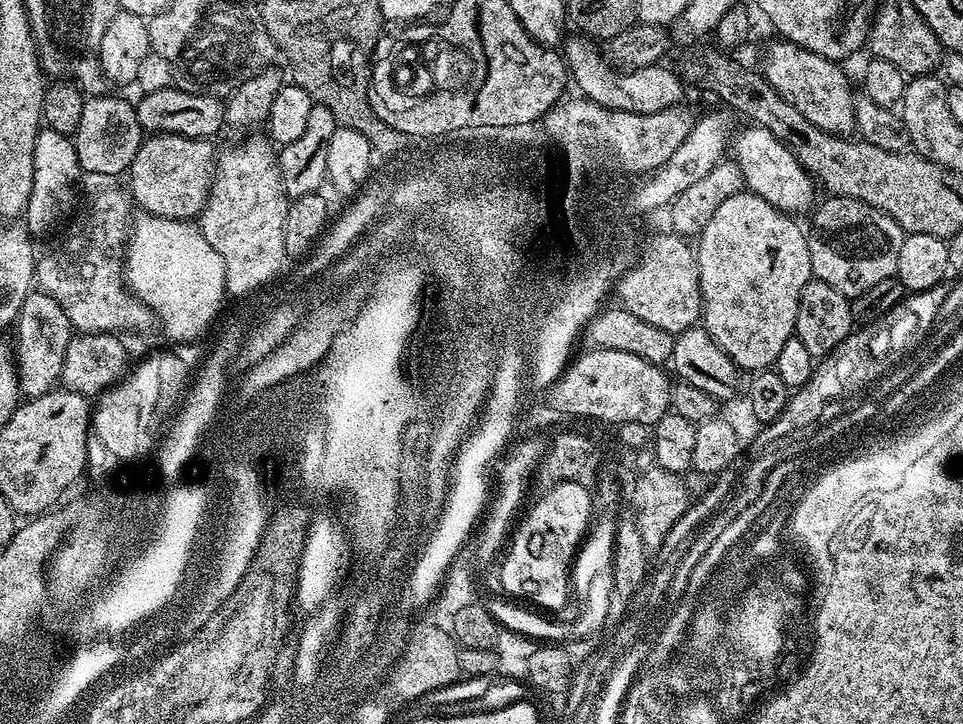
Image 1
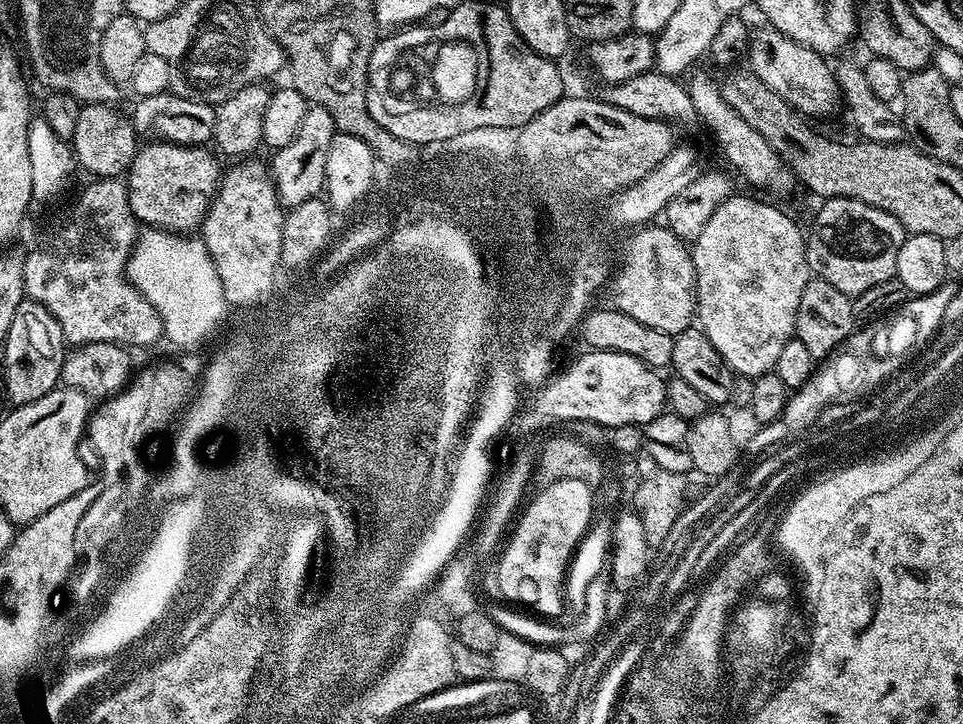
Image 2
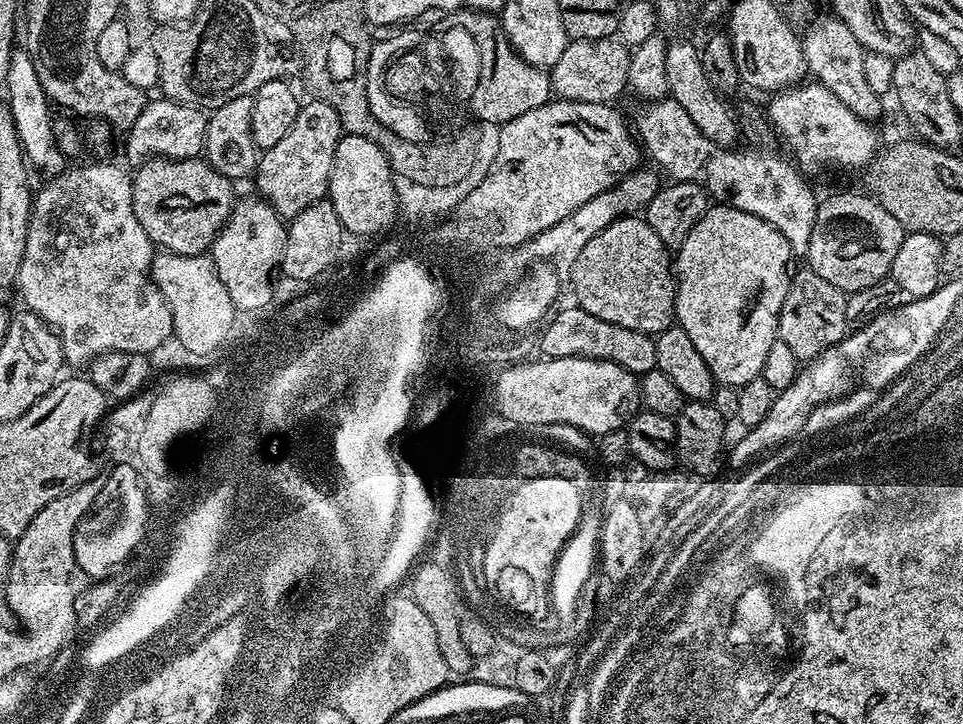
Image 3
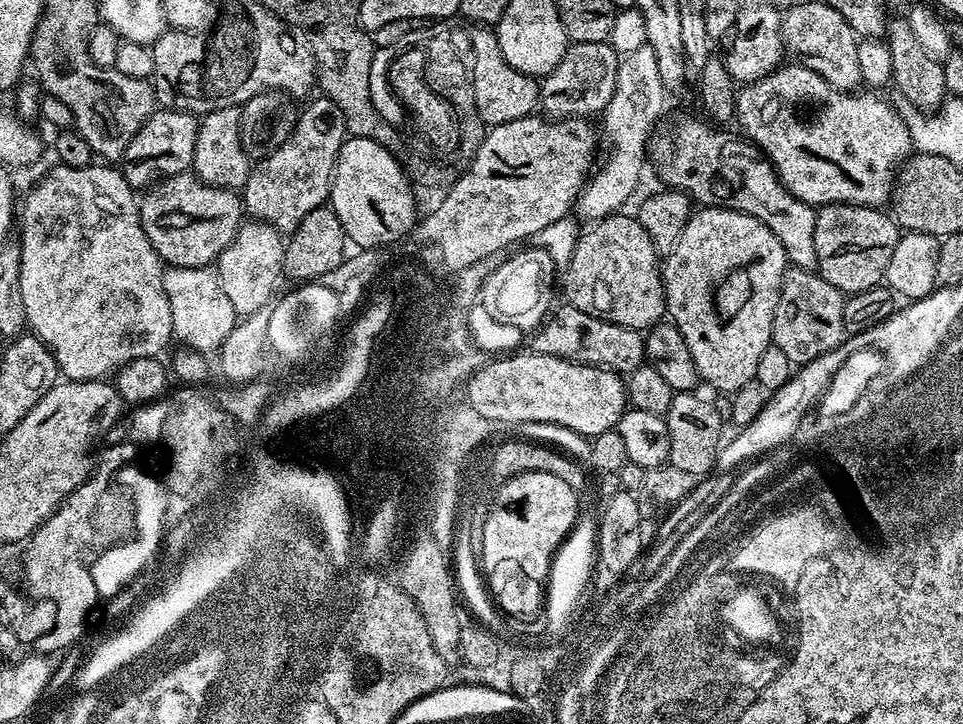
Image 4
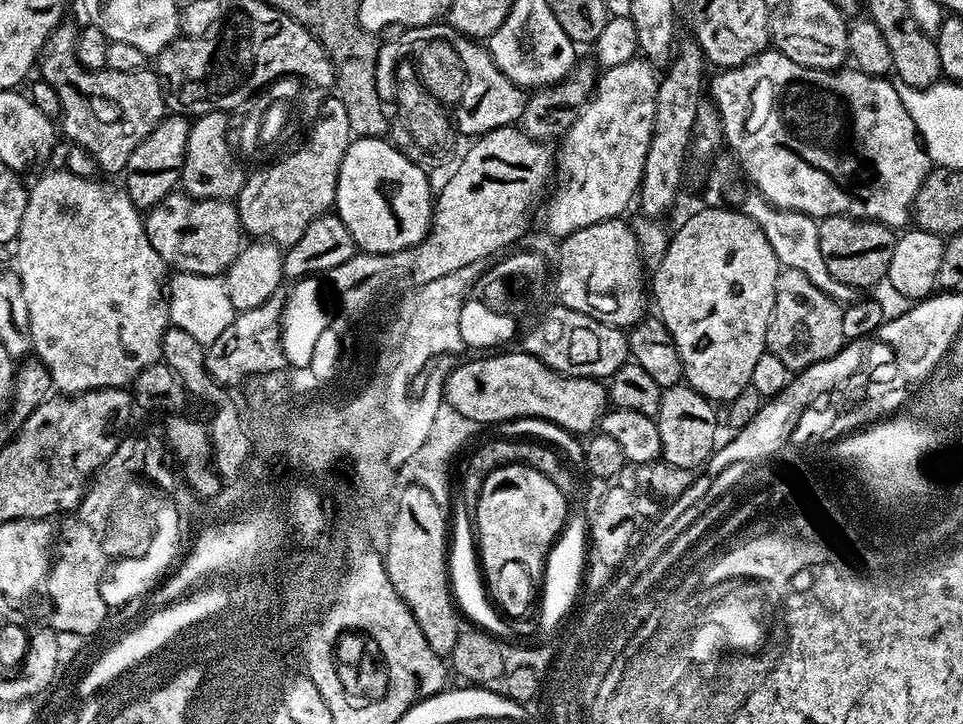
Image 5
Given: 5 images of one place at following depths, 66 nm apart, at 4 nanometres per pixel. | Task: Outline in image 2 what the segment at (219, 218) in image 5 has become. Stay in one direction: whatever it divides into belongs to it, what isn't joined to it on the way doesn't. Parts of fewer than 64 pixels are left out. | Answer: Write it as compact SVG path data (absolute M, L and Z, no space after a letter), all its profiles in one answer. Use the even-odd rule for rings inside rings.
M148 142L137 151L126 171L130 210L141 225L152 230L188 234L208 217L222 183L221 161L215 151L190 144Z

